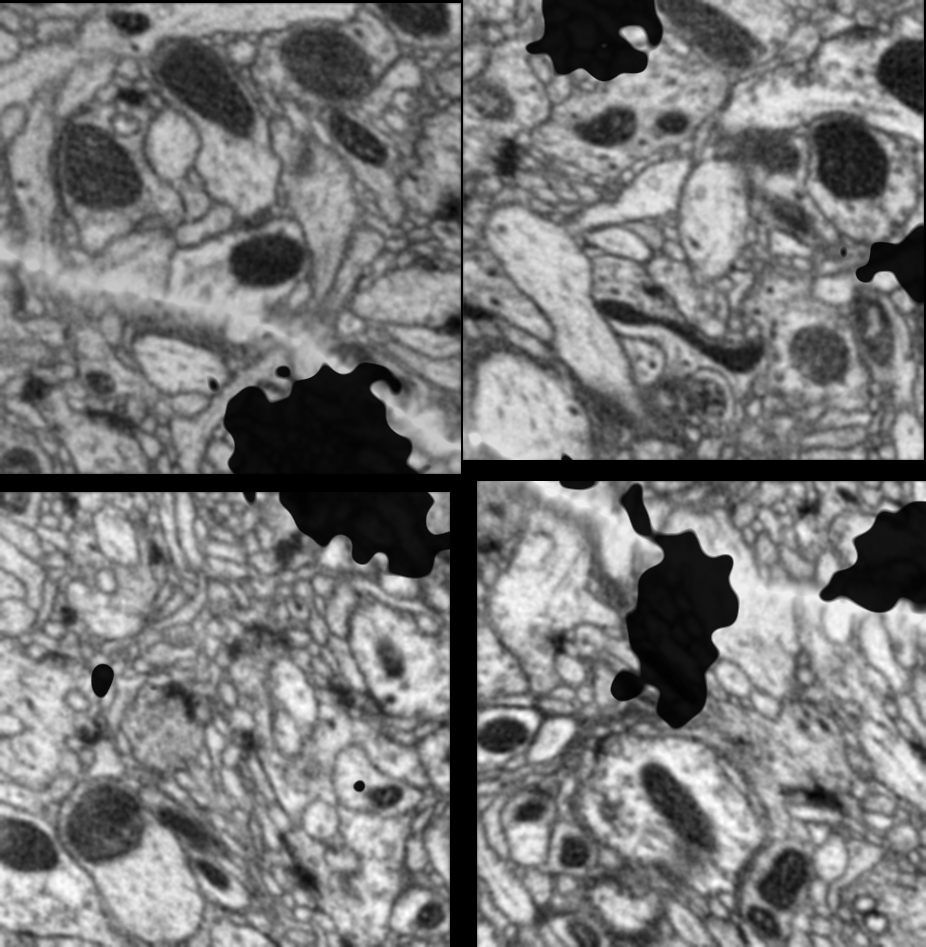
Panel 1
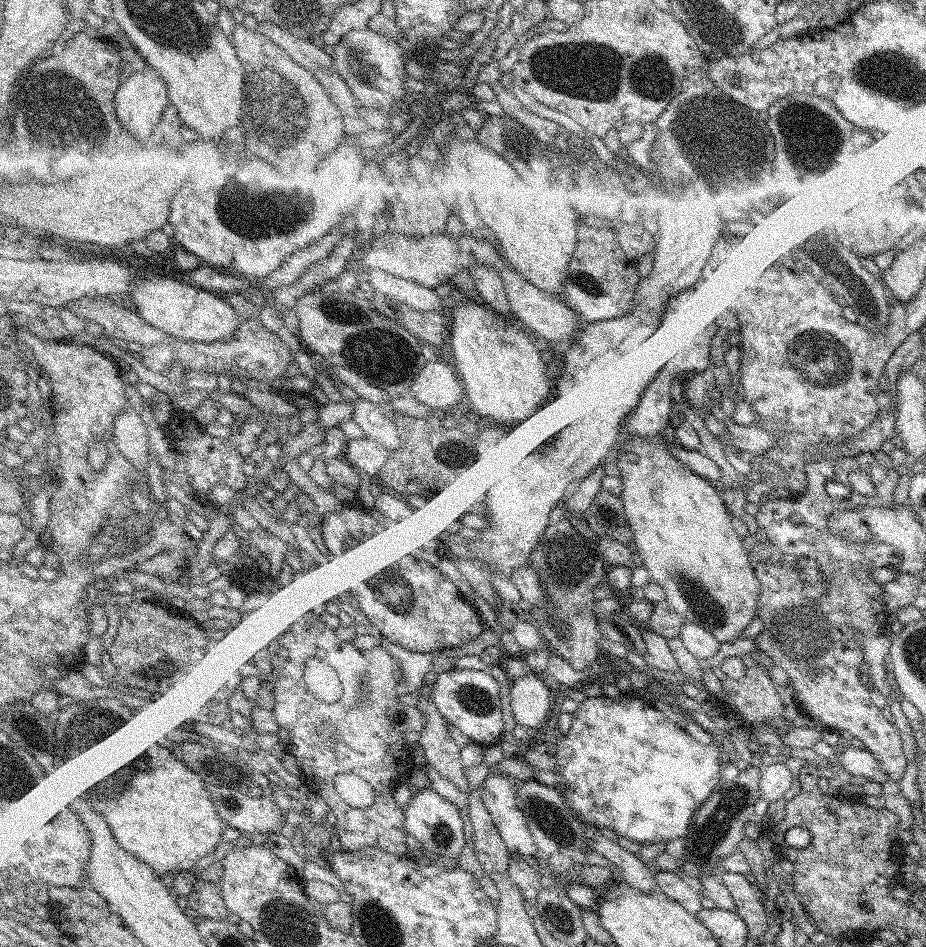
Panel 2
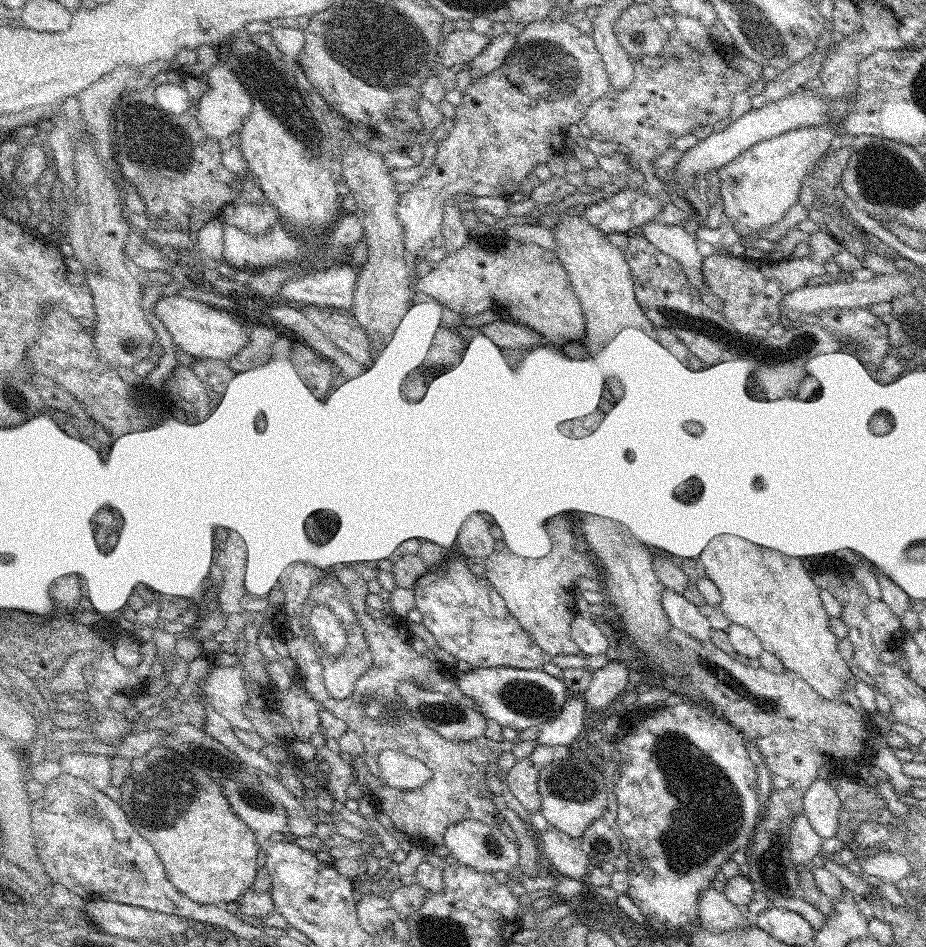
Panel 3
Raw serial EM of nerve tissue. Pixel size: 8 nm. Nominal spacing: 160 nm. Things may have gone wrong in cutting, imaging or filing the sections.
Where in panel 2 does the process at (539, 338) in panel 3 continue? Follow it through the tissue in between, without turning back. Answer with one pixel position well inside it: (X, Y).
(418, 298)

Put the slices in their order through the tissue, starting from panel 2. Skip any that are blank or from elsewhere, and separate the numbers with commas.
2, 1, 3

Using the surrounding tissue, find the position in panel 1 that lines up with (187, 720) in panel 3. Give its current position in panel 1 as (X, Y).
(134, 764)

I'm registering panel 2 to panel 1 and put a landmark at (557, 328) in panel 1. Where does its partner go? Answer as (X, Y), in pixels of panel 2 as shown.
(544, 312)

